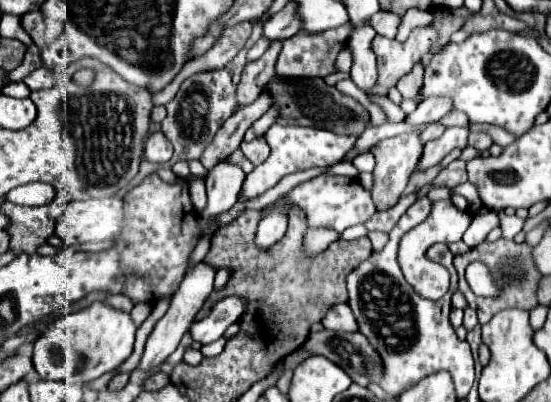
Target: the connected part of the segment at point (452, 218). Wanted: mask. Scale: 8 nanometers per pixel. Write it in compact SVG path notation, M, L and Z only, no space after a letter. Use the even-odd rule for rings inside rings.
M449 199L435 201L431 205L429 217L423 223L419 223L415 229L411 229L409 233L403 235L403 239L399 243L399 265L401 265L401 271L403 271L405 279L411 283L411 287L419 295L423 295L427 299L441 299L447 293L447 289L449 289L449 271L439 263L431 263L431 259L425 253L435 243L449 245L449 243L461 241L461 237L463 237L465 229L469 227L471 219L473 219L473 215L469 211L459 211Z

